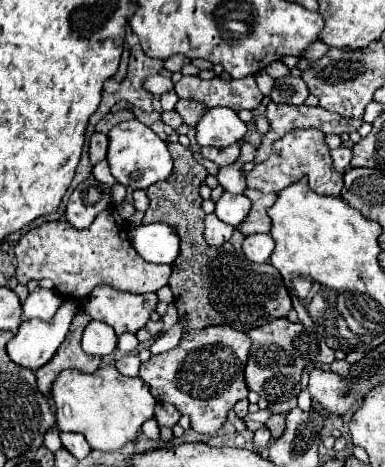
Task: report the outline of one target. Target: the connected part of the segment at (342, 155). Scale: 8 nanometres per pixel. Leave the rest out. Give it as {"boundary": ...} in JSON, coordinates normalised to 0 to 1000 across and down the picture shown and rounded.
{"boundary":[[[891,310],[875,319],[860,319],[860,340],[865,340],[865,358],[881,370],[896,370],[896,362],[906,358],[906,345],[912,345],[912,319],[901,319]]]}

